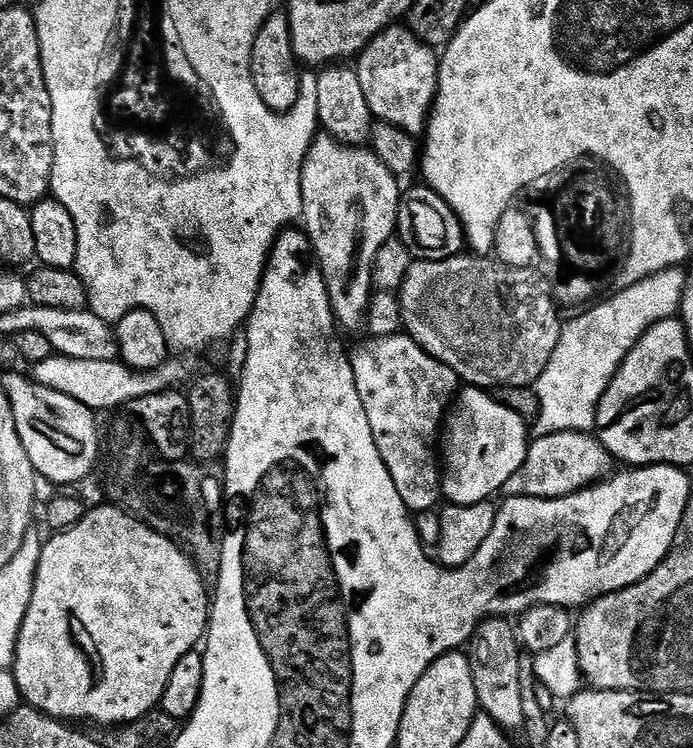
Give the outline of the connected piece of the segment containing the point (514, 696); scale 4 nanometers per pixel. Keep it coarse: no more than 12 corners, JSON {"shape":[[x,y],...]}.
{"shape":[[504,618],[466,645],[478,708],[523,729],[522,649]]}

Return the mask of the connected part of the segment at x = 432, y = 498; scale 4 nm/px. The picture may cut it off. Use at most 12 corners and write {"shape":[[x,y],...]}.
{"shape":[[407,334],[350,356],[409,513],[442,496],[438,433],[458,391]]}

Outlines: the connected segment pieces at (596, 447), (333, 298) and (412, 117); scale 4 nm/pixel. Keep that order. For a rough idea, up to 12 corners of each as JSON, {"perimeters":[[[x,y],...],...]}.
{"perimeters":[[[595,435],[529,443],[503,495],[547,500],[599,484],[614,457]],[[320,134],[302,228],[341,329],[361,327],[372,265],[397,235],[398,177]],[[407,26],[354,64],[366,106],[412,138],[436,101],[437,53]]]}

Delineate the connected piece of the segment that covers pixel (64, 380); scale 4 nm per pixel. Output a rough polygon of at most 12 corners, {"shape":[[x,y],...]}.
{"shape":[[53,354],[37,384],[93,410],[130,406],[180,386],[188,368],[168,358],[136,371],[119,359]]}

